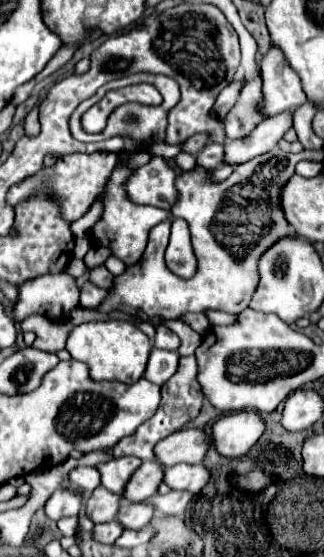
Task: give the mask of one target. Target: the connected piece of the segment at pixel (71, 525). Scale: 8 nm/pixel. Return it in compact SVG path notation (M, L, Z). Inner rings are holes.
M63 517L63 519L57 521L57 525L59 525L59 529L61 529L61 533L65 537L73 537L77 533L77 529L79 529L77 517Z

